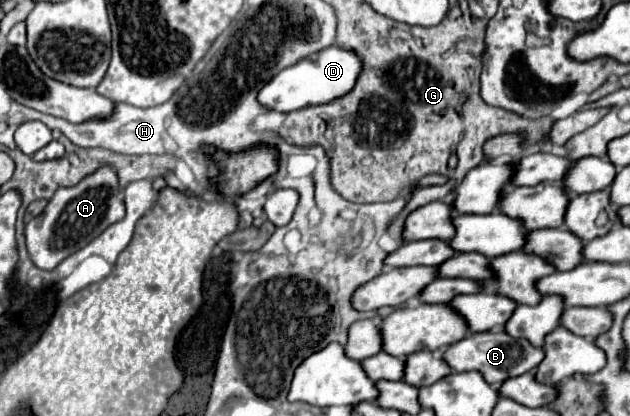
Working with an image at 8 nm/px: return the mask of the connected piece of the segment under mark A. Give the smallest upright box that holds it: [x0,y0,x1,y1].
[25,164,125,270]

